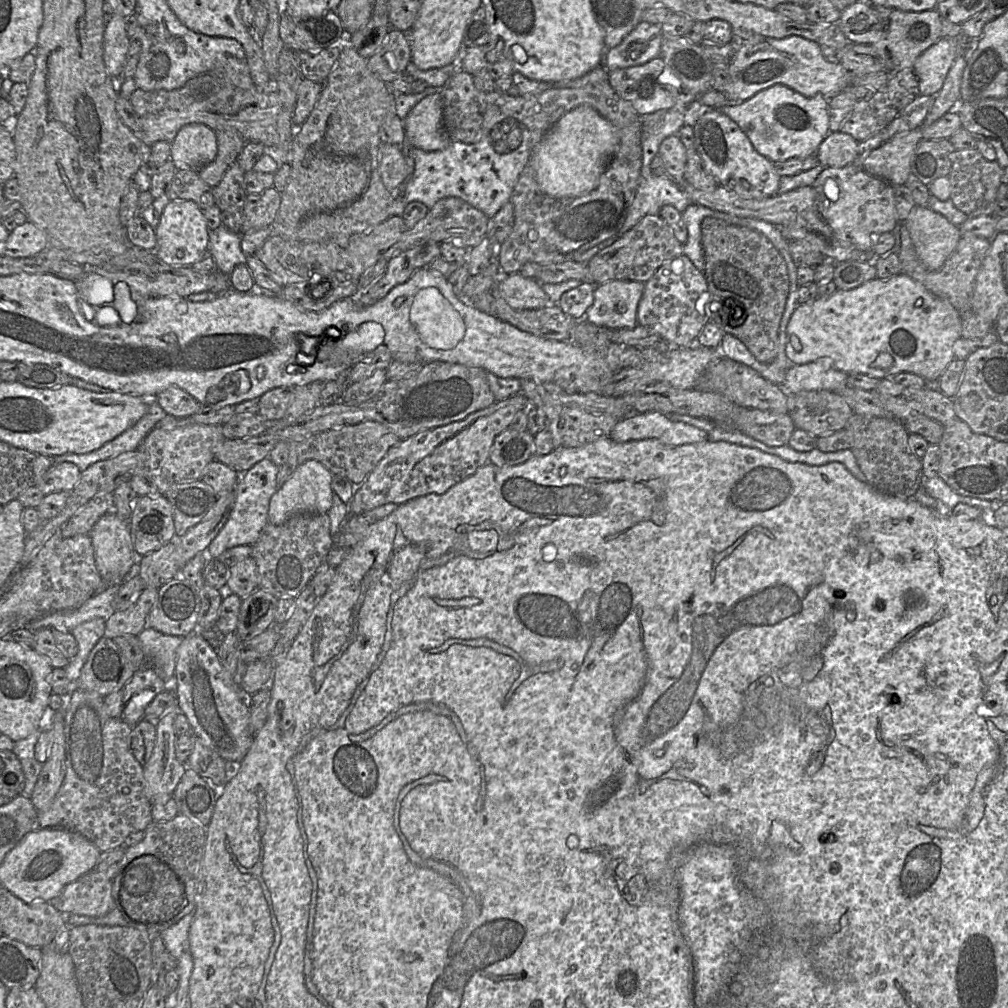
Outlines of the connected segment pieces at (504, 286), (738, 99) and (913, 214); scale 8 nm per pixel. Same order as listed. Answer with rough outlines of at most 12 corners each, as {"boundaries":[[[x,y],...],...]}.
{"boundaries":[[[502,275],[496,288],[514,310],[550,304],[535,279]],[[799,36],[742,41],[727,105],[782,84],[830,99],[851,73]],[[915,205],[902,223],[919,259],[943,266],[961,238],[959,227]]]}

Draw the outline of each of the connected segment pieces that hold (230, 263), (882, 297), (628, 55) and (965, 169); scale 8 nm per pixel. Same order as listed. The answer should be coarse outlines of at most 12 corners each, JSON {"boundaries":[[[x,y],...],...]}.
{"boundaries":[[[223,224],[209,231],[215,269],[229,275],[246,264],[241,234]],[[904,274],[798,305],[785,353],[937,380],[958,311]],[[641,21],[606,50],[612,71],[660,57],[660,25]],[[975,149],[956,150],[950,200],[968,218],[992,215],[1005,174]]]}

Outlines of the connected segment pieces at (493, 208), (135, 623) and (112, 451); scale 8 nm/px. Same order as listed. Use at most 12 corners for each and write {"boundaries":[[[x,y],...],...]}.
{"boundaries":[[[531,135],[495,152],[474,144],[412,149],[404,204],[457,197],[489,219],[510,201]],[[144,587],[130,607],[106,621],[104,636],[138,636],[158,589]],[[155,398],[146,414],[102,447],[66,453],[53,463],[70,462],[82,472],[90,465],[134,451],[167,414]]]}

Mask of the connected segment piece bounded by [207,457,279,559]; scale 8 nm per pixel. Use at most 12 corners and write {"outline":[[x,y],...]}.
{"outline":[[268,457],[235,487],[229,517],[207,548],[253,545],[268,523],[279,467]]}

